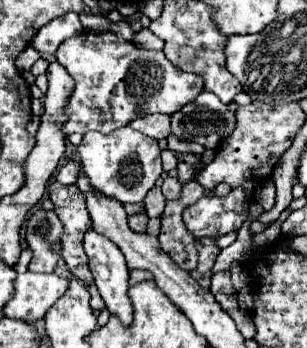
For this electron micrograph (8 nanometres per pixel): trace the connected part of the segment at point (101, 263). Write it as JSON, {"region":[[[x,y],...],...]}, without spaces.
{"region":[[[94,229],[90,233],[86,233],[84,249],[86,249],[86,255],[88,255],[88,267],[90,267],[92,275],[94,275],[94,283],[96,283],[96,287],[98,287],[104,303],[106,303],[106,309],[110,313],[114,313],[122,321],[122,325],[130,325],[132,323],[132,301],[128,299],[130,273],[128,273],[122,251],[118,247],[114,247],[114,243],[110,239],[102,237]]]}

